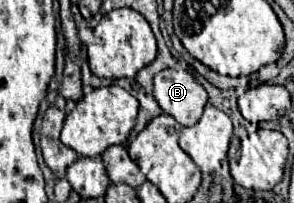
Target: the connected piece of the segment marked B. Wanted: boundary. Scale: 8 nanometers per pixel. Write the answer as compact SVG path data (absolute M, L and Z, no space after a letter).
M161 70L155 74L153 96L161 110L181 126L193 126L207 104L205 88L187 70Z

